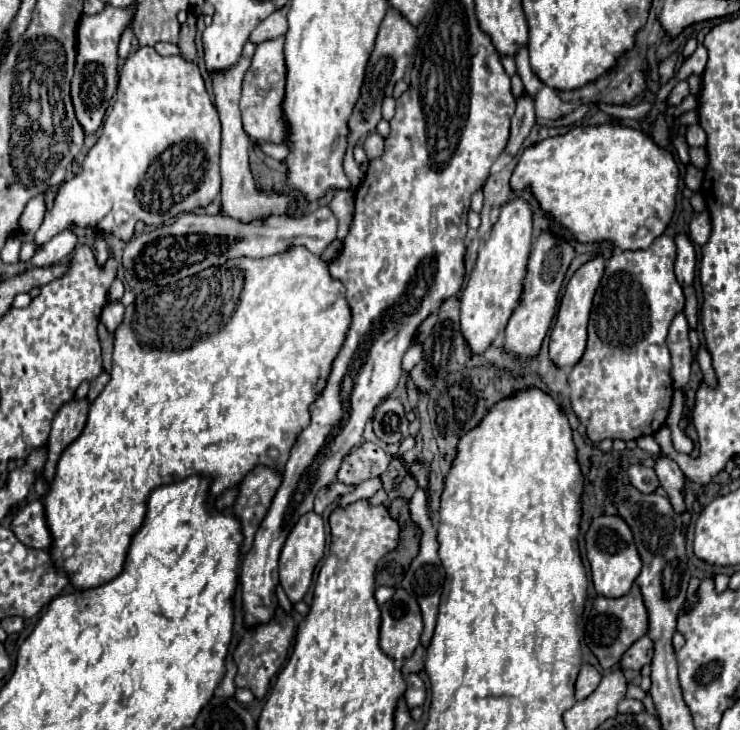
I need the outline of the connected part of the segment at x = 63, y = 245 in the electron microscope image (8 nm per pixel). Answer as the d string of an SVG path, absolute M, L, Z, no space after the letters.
M70 229L54 235L48 243L36 247L36 253L30 259L30 265L32 267L50 267L50 265L66 259L72 253L72 249L76 247L76 241L78 239Z

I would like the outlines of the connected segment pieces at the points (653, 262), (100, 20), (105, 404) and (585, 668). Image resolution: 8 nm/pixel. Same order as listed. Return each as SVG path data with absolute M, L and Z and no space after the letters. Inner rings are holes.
M660 235L648 249L618 251L606 263L600 287L594 295L594 307L590 311L586 353L568 375L572 409L586 427L588 439L592 443L598 443L606 437L628 441L642 435L654 435L666 421L674 393L666 333L672 317L684 309L682 285L674 277L674 255L674 239Z
M106 5L96 15L82 15L78 29L76 29L76 69L70 83L70 95L72 105L78 123L82 125L86 135L96 133L96 129L102 125L104 113L108 109L108 103L114 95L114 89L118 87L118 39L122 31L128 27L132 13L136 7L130 9L116 9Z
M294 245L266 259L250 259L250 257L228 259L224 265L202 269L200 273L184 277L178 283L172 283L166 287L150 287L148 291L140 293L136 301L126 307L124 323L118 327L114 335L116 343L114 343L114 355L112 355L110 383L90 405L88 421L82 435L62 453L56 467L58 479L50 483L48 495L44 497L46 521L52 531L50 555L54 559L54 565L64 569L70 575L70 583L76 589L90 589L90 587L104 585L122 573L132 537L140 531L144 523L146 503L150 499L150 493L156 487L176 483L192 475L200 475L210 479L210 497L216 499L226 489L232 489L234 485L242 483L246 473L250 473L258 465L266 465L282 473L288 461L288 453L298 437L298 431L310 425L310 405L322 395L326 387L328 375L332 371L332 363L338 351L342 349L342 343L350 331L350 323L352 323L352 311L346 301L346 287L330 275L328 261L324 261L320 255L314 255L300 245L298 247ZM268 447L276 447L280 451L280 457L276 461L272 461L266 455Z
M588 663L582 665L580 675L578 675L578 681L576 681L576 699L578 701L586 699L598 687L600 679L602 679L602 675L592 665L588 665Z

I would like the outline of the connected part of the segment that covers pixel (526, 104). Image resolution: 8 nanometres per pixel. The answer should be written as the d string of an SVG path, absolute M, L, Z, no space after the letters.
M522 95L518 99L518 107L516 113L512 117L512 131L510 131L510 141L506 145L506 153L508 155L516 155L524 143L524 139L528 137L530 129L536 123L536 115L534 115L534 101L528 95Z

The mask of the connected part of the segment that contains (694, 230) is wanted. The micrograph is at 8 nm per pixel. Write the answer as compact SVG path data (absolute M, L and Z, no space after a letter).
M694 219L690 225L690 237L698 245L704 245L710 235L710 219Z

